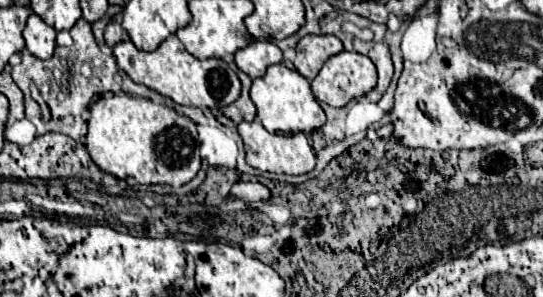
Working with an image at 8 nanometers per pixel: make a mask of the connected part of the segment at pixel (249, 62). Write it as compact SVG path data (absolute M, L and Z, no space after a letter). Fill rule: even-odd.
M251 41L247 47L235 53L237 67L251 79L261 77L269 65L275 65L281 59L281 49L271 41Z

